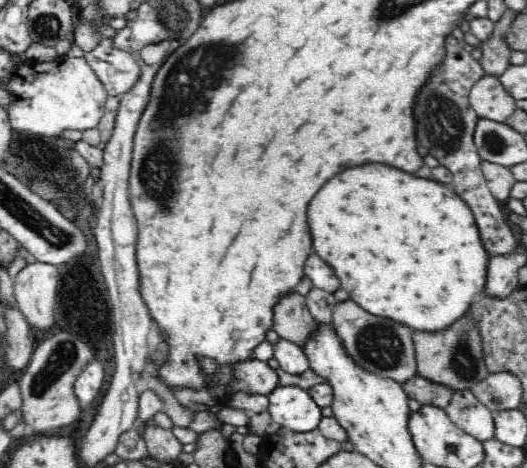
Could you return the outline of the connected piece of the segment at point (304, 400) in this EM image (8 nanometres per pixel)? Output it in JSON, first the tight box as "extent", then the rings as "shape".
{"extent":[269,385,323,433],"shape":[[[290,385],[276,386],[269,398],[269,414],[281,427],[296,433],[306,433],[319,427],[323,418],[321,407],[312,399],[306,389]]]}

